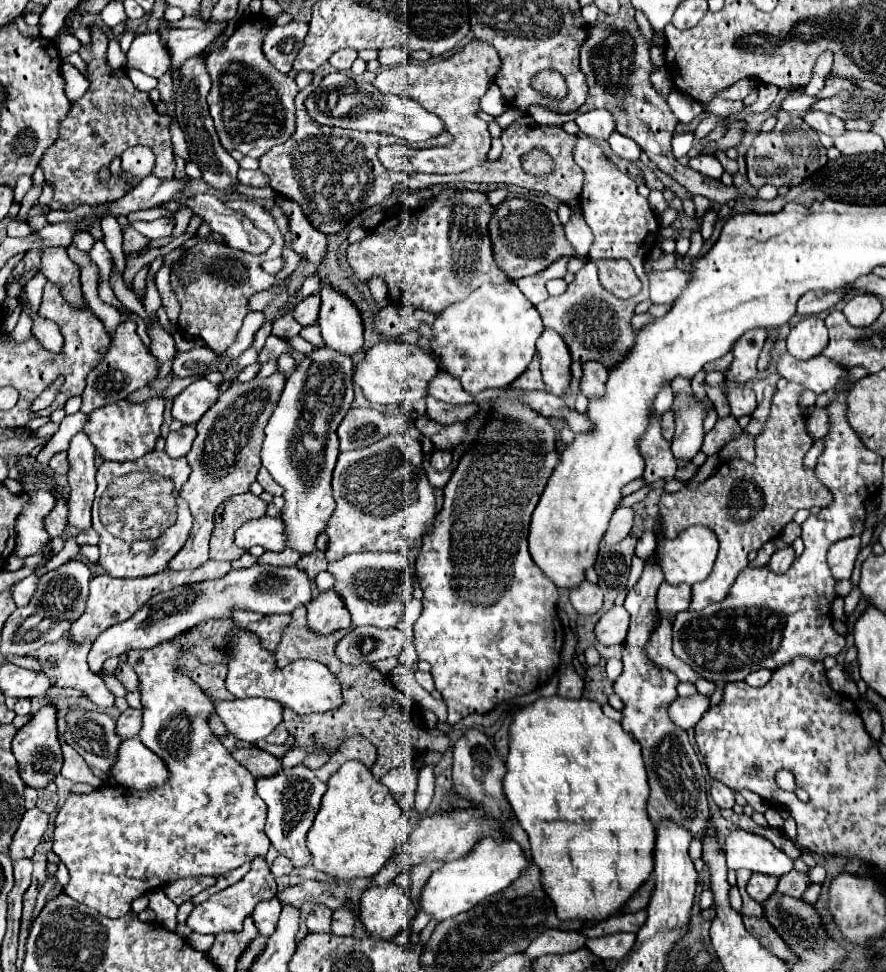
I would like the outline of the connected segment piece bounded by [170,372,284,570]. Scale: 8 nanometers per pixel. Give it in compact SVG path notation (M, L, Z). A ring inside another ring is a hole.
M276 372L268 380L250 380L250 382L234 382L216 404L200 418L196 424L196 440L194 448L186 454L192 474L180 490L180 498L188 502L194 528L190 534L188 548L182 548L176 558L170 562L172 570L192 570L202 566L208 560L208 542L210 532L214 528L214 510L222 502L216 500L216 490L220 490L220 498L236 496L248 492L248 486L256 480L260 468L260 452L264 442L264 426L272 416L278 398L284 388L284 374Z

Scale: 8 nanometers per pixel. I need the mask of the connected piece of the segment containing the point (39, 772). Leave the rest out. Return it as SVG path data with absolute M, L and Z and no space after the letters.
M46 704L42 706L36 714L32 714L32 718L16 732L14 740L12 740L12 752L18 760L20 766L20 776L26 782L26 786L30 788L46 788L56 774L62 770L62 748L60 748L60 740L58 740L58 724L56 724L56 706L54 704Z

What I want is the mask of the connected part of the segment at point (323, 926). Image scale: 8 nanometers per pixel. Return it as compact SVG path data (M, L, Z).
M316 904L314 910L306 918L306 926L310 932L326 932L328 934L330 926L332 926L332 910L322 904Z

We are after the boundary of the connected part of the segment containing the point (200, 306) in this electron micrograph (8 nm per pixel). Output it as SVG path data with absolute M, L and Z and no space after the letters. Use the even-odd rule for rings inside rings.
M228 200L226 206L240 212L242 216L248 216L252 224L256 224L256 228L270 234L272 246L268 248L268 252L256 256L250 252L234 250L226 242L206 240L204 244L192 248L188 268L184 268L184 288L176 288L176 284L180 282L176 280L176 276L170 276L172 292L180 302L180 318L178 318L180 332L190 338L202 338L216 352L224 352L230 344L234 344L238 330L242 328L242 320L250 312L248 310L250 296L260 290L268 290L276 282L276 278L264 272L260 264L268 258L280 256L284 246L282 232L276 228L274 218L262 206L248 200Z

